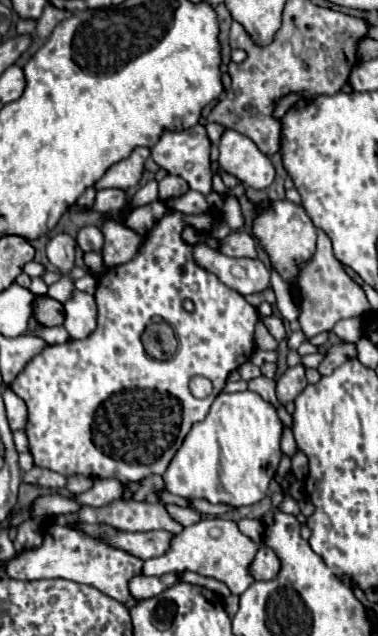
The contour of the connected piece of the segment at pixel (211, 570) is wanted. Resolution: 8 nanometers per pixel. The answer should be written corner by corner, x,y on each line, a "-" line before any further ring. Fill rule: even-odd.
201,519
199,523
185,527
183,533
173,537
171,549
161,555
147,559
143,565
143,575
165,575
173,571
195,571
205,577
213,577
217,581
227,583
233,595
241,595
251,583
253,577
249,575
249,563
255,557
255,551
259,549
259,543
253,543
249,537
245,537
235,521
227,519

